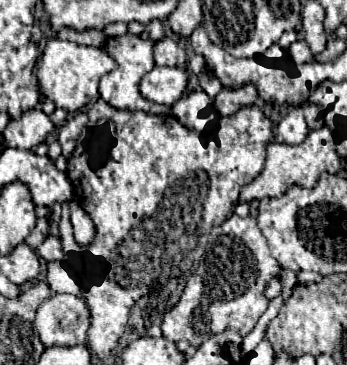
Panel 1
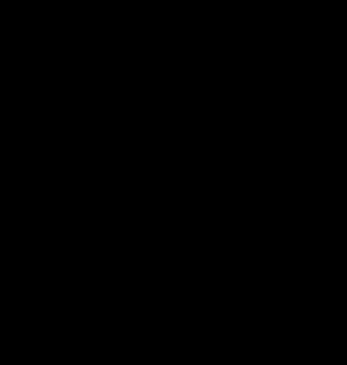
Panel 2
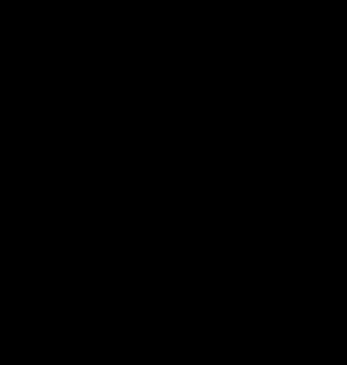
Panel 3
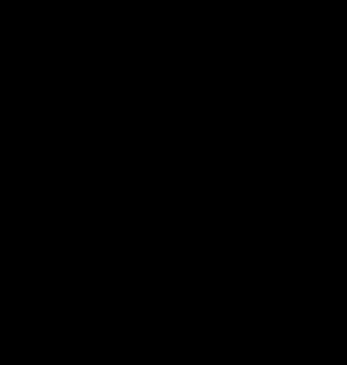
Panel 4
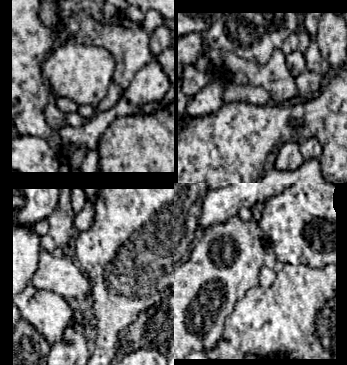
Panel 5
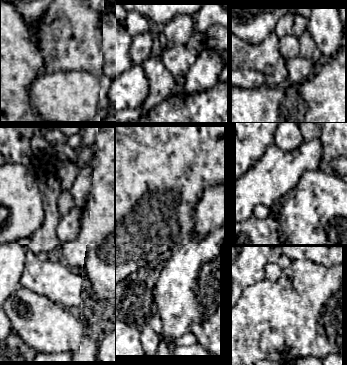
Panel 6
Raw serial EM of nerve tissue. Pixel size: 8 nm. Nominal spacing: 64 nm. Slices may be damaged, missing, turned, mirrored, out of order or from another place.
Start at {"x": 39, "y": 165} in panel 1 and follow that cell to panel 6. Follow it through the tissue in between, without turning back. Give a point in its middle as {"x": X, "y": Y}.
{"x": 8, "y": 207}

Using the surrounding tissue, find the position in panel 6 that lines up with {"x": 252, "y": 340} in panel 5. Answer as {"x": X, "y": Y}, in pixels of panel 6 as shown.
{"x": 258, "y": 337}

